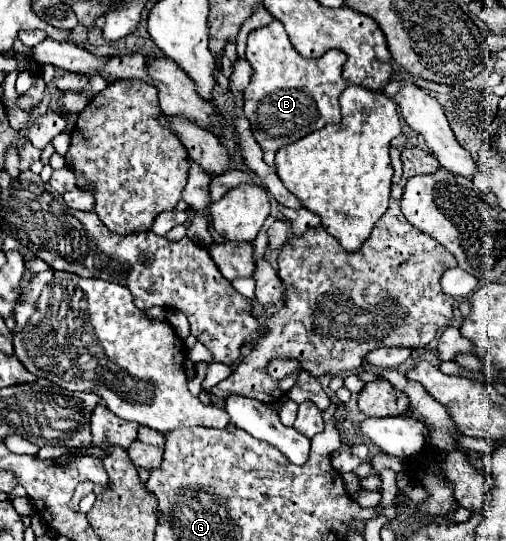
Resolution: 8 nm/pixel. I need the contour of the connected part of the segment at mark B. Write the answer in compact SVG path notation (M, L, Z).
M273 20L249 34L245 56L255 70L255 76L245 88L245 114L251 122L253 138L263 148L269 166L273 166L273 158L281 146L317 132L327 124L341 122L339 94L347 88L347 82L341 76L347 60L343 52L329 50L315 60L301 58L293 50L283 24Z

